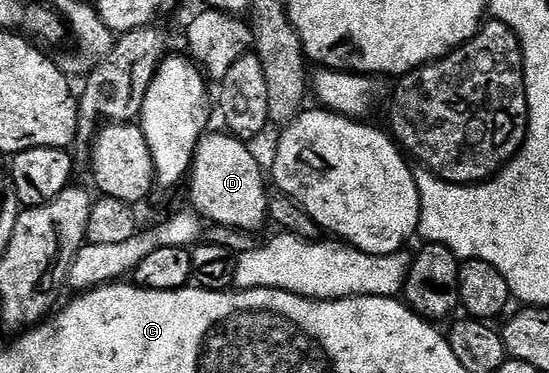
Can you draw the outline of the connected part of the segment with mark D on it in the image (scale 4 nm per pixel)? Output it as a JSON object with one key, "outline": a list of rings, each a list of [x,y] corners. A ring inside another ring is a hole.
{"outline":[[[230,133],[211,134],[204,134],[199,140],[189,167],[190,206],[212,224],[262,232],[263,222],[266,224],[269,219],[268,180],[264,168],[263,171],[259,168],[254,153],[247,148],[250,146],[244,140]]]}

